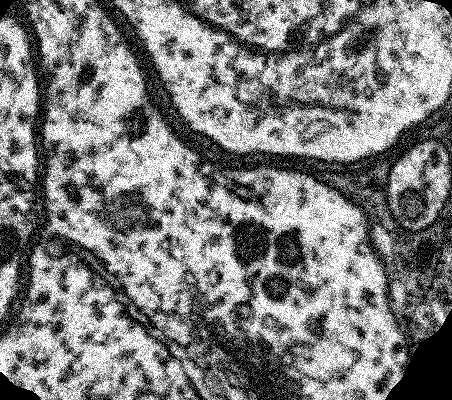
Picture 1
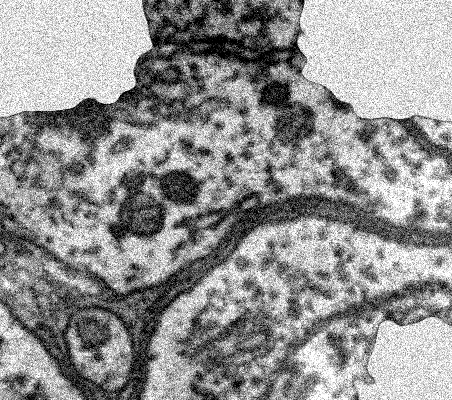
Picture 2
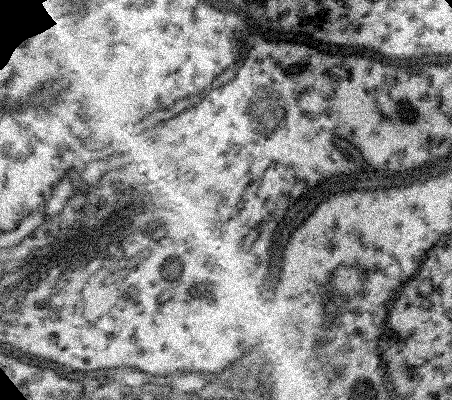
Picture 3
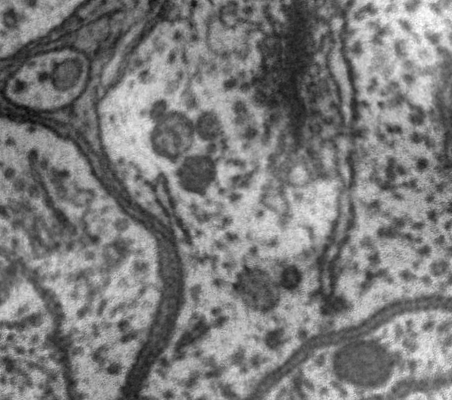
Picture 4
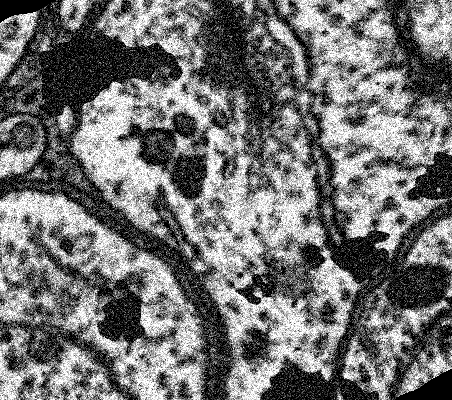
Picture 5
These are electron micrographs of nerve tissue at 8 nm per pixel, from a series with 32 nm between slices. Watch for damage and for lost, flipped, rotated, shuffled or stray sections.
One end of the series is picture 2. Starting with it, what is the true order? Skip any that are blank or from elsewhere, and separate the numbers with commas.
2, 4, 5, 1, 3

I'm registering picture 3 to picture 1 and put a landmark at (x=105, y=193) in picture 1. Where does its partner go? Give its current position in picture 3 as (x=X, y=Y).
(x=287, y=98)

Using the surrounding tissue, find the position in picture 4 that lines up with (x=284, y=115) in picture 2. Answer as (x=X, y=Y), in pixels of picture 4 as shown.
(x=267, y=281)

